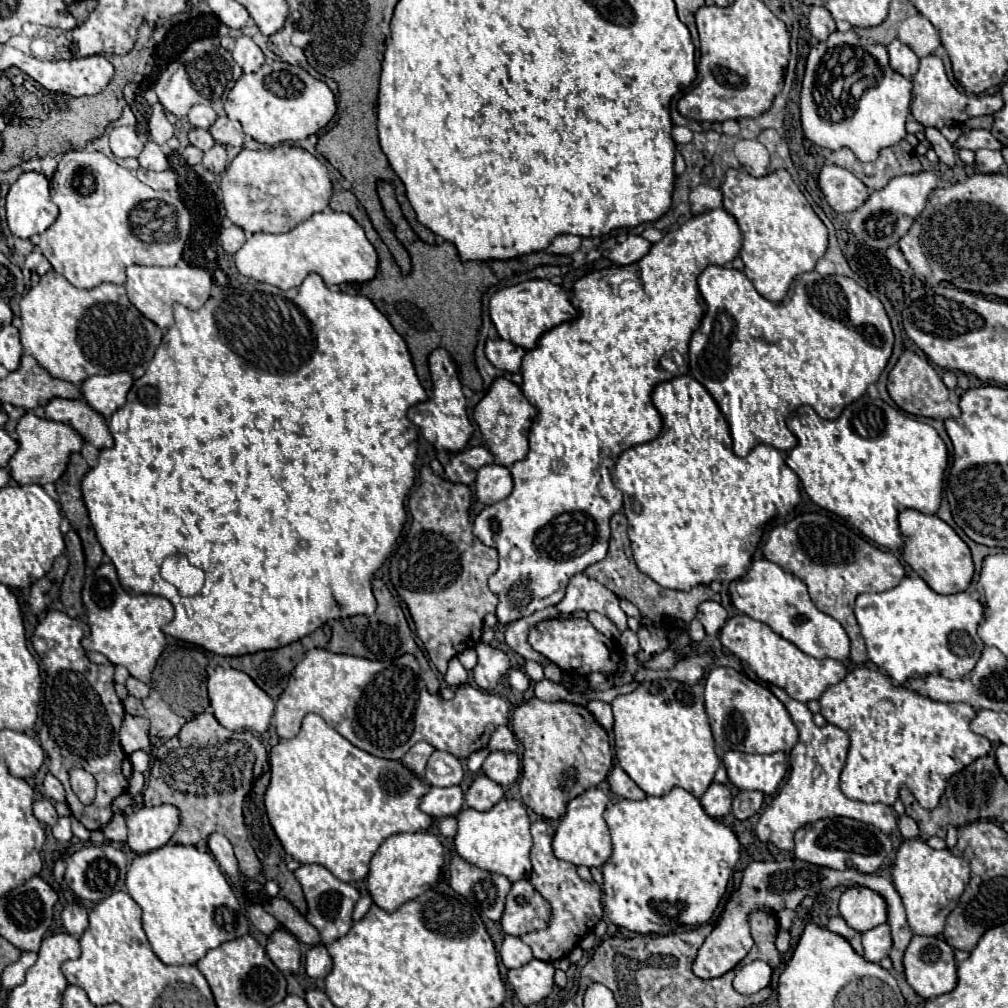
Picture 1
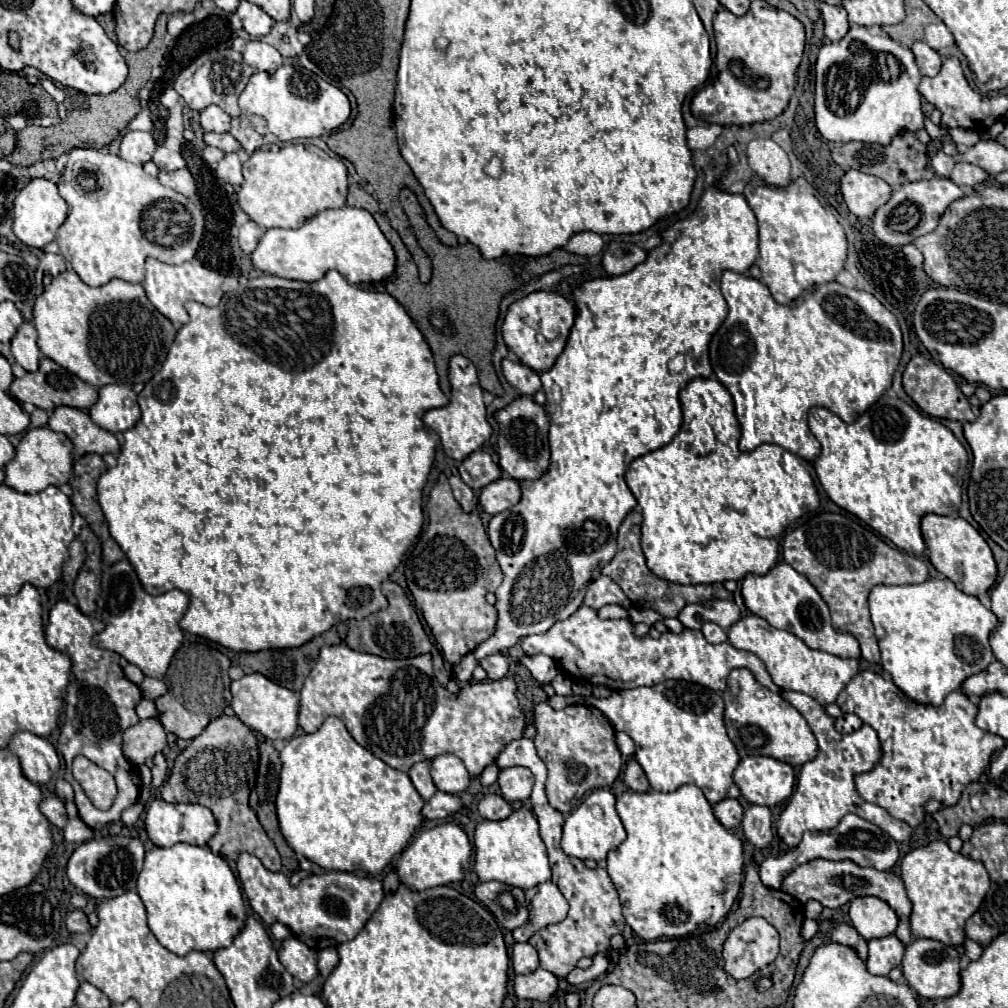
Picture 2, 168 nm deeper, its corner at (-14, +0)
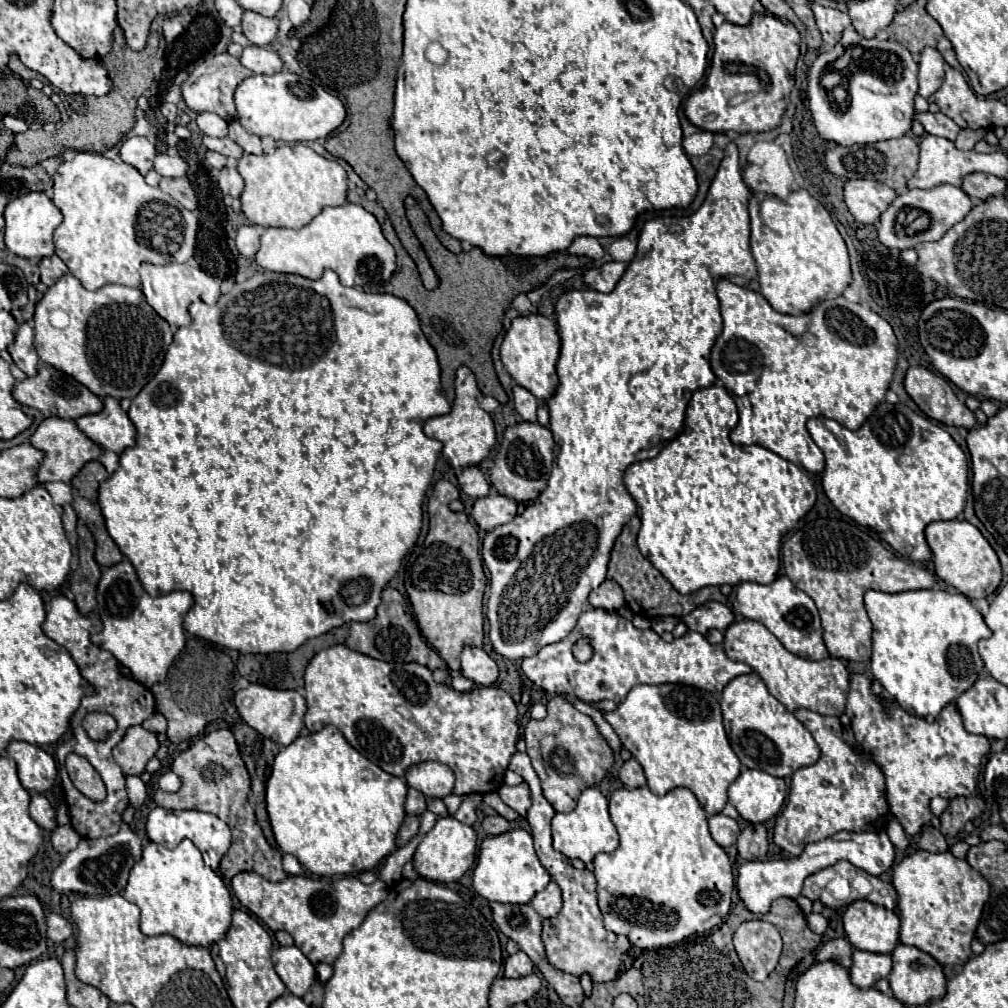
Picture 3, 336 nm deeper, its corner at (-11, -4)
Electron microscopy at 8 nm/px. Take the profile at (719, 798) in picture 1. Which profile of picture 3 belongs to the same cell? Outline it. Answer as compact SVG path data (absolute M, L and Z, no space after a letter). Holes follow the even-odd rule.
M717 813L717 815L709 817L709 831L711 831L711 837L715 839L717 845L729 847L737 841L739 825L737 825L735 819L725 817L723 813Z

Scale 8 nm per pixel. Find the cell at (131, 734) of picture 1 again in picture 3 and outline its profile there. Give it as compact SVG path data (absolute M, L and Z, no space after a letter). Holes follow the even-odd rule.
M137 725L131 727L123 741L113 749L113 757L125 775L143 775L147 761L155 757L157 749L157 735Z

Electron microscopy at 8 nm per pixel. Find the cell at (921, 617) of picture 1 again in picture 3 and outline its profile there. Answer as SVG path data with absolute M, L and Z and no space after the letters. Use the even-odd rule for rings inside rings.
M921 589L921 591L905 591L905 593L881 593L881 591L867 591L865 593L865 609L867 609L867 613L869 613L869 619L871 619L871 623L873 623L873 637L871 637L871 641L873 641L873 655L871 655L871 673L873 673L873 677L883 685L883 689L897 701L897 705L901 707L901 709L905 709L909 715L917 715L917 717L923 717L925 721L935 721L937 717L939 717L939 713L941 713L941 709L945 707L945 705L949 705L949 703L953 703L963 691L967 691L973 683L975 683L975 679L979 677L979 673L983 671L983 661L981 661L981 657L979 657L979 651L977 651L977 643L979 643L979 639L981 637L991 637L991 629L985 625L985 621L983 621L983 617L981 617L981 613L971 605L971 601L965 597L965 595L961 595L961 593L957 593L957 595L951 595L951 593L947 593L947 591L933 591L933 589Z

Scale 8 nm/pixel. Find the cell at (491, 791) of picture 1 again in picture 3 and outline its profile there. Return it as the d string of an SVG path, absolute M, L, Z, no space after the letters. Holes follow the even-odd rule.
M495 815L495 817L485 817L485 821L483 821L483 829L485 829L485 833L487 835L501 835L501 833L507 833L509 829L511 829L511 825L509 825L509 821L505 819L505 817L499 817L499 815Z

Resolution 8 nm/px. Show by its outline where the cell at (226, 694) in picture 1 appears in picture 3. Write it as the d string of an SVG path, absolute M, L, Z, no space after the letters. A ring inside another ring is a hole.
M249 685L247 689L241 689L235 693L235 707L243 721L257 729L261 735L273 739L277 745L291 745L301 727L303 727L303 717L307 713L307 703L305 697L297 691L281 691L281 689L269 689L263 685Z

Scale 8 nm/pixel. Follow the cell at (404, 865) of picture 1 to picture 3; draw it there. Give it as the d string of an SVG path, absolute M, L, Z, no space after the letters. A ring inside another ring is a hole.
M439 817L435 827L419 843L419 847L413 855L413 863L421 877L425 877L429 881L437 881L437 883L451 883L451 881L461 879L465 875L465 871L471 869L471 865L475 863L475 853L477 853L475 829L453 817Z

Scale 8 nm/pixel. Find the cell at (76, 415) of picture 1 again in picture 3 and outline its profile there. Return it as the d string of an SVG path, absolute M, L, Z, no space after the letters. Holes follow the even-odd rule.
M47 417L39 423L37 431L31 435L29 443L43 451L43 461L37 469L37 481L39 485L51 483L51 481L63 481L63 483L71 483L71 479L79 473L79 469L87 463L93 461L101 455L99 445L95 445L91 439L87 439L73 421L65 421L61 417Z

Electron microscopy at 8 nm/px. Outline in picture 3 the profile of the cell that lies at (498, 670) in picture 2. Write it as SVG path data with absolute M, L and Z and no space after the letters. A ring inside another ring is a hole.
M465 647L461 651L461 675L475 681L475 685L493 685L497 681L495 661L479 647Z

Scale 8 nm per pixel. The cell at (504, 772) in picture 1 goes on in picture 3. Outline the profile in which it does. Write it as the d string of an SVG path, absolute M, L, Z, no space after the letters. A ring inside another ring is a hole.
M527 783L517 785L517 787L507 787L507 785L503 785L497 793L499 793L501 799L503 799L511 809L515 809L519 815L523 815L523 817L527 815L529 807L531 807L531 791L529 791Z

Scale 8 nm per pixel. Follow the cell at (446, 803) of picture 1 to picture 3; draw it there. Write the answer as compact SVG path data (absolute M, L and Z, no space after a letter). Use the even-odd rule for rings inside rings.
M407 817L407 819L403 821L403 825L401 825L399 833L397 833L397 847L407 845L407 843L417 835L417 831L419 831L419 821L421 821L421 817Z

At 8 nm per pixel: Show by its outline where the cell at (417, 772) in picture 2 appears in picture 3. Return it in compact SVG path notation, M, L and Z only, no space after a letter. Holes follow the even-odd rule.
M409 789L407 801L405 801L405 813L417 817L417 813L425 813L425 809L427 809L425 803L427 803L427 801L425 801L425 797L423 797L419 791Z

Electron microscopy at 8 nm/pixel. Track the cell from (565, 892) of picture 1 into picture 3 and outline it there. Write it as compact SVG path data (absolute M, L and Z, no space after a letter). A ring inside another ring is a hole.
M515 753L511 757L509 769L519 773L531 789L533 805L527 813L527 823L531 825L531 835L535 839L535 851L537 851L541 865L549 871L551 879L563 891L563 909L555 917L543 921L543 943L547 947L547 959L553 967L557 967L569 975L575 975L575 977L589 975L593 983L613 981L619 973L621 953L615 947L615 935L611 931L607 931L603 925L603 917L601 917L601 911L597 907L595 875L589 869L575 869L565 855L561 855L553 849L553 845L551 845L551 819L555 815L555 809L551 807L551 803L547 803L547 799L541 793L539 777L537 777L535 769L531 767L529 755L527 753Z

